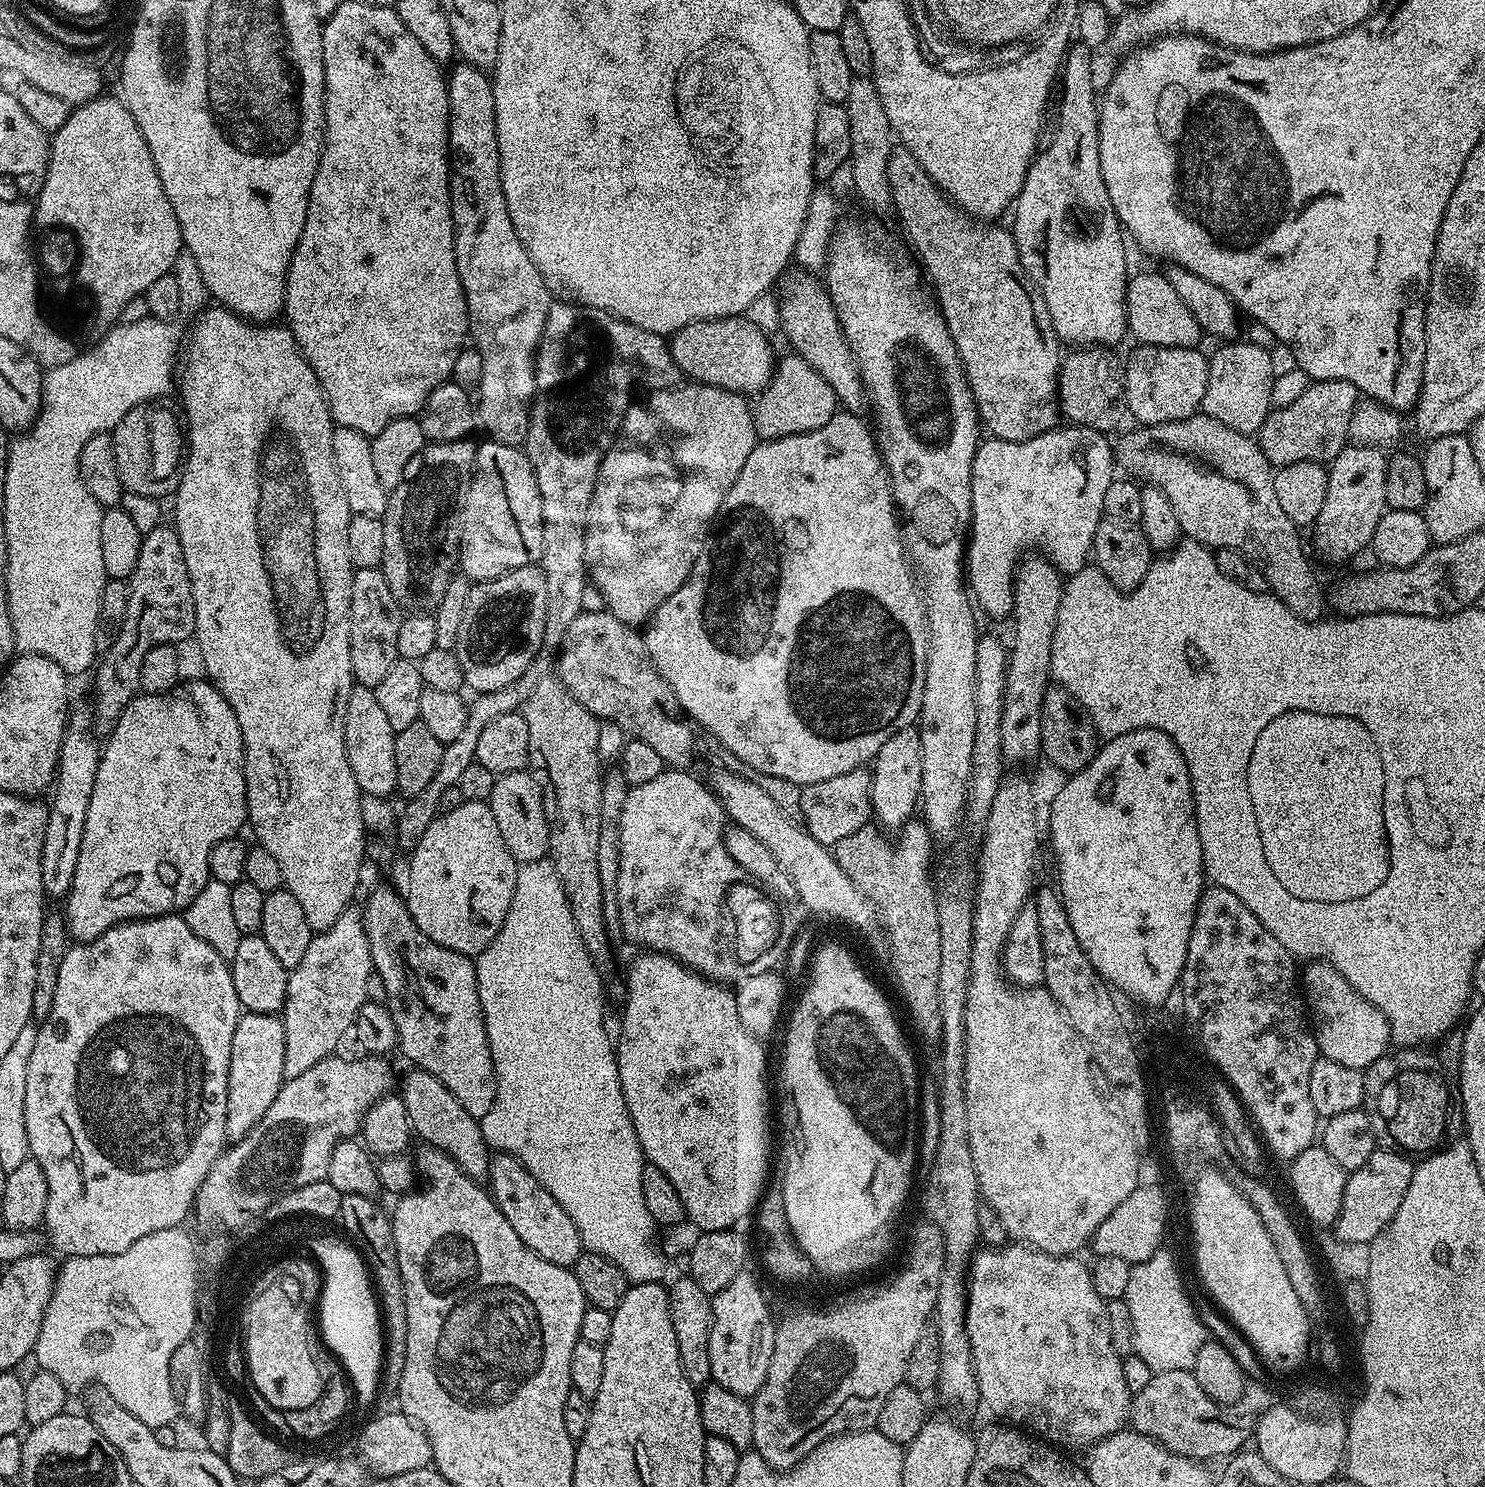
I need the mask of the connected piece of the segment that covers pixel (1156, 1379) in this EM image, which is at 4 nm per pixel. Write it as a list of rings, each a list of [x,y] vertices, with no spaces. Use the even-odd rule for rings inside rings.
[[[1166,1370],[1157,1372],[1143,1390],[1132,1398],[1130,1424],[1135,1431],[1156,1440],[1166,1450],[1192,1460],[1209,1462],[1215,1456],[1231,1457],[1249,1443],[1250,1432],[1240,1420],[1216,1416],[1218,1405],[1205,1394],[1192,1372]]]

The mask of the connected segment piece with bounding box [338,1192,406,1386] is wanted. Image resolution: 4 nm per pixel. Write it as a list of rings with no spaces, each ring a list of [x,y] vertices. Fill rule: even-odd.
[[[343,1193],[340,1198],[339,1223],[344,1223],[347,1239],[360,1253],[364,1265],[372,1277],[372,1286],[380,1305],[384,1334],[384,1363],[382,1380],[385,1385],[399,1385],[402,1370],[406,1366],[406,1290],[402,1282],[402,1270],[398,1266],[398,1254],[394,1246],[392,1218],[387,1211],[376,1205],[377,1201],[362,1194]]]

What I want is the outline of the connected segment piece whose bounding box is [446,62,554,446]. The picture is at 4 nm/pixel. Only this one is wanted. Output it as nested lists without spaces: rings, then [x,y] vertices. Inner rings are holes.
[[[467,62],[457,63],[447,73],[448,82],[448,147],[450,149],[450,183],[452,186],[452,224],[456,228],[456,265],[460,281],[464,287],[464,297],[468,303],[468,323],[471,335],[474,337],[475,347],[482,354],[482,382],[478,389],[478,424],[488,431],[487,435],[493,440],[503,444],[523,445],[528,438],[528,423],[532,417],[532,406],[536,399],[536,349],[540,346],[540,336],[544,333],[544,323],[548,312],[554,303],[553,293],[548,283],[542,278],[538,266],[526,254],[526,246],[518,238],[514,230],[514,222],[510,222],[510,210],[506,210],[506,194],[502,190],[502,178],[500,177],[500,159],[498,158],[498,134],[496,133],[496,119],[494,118],[494,90],[489,73],[482,68],[476,68]]]

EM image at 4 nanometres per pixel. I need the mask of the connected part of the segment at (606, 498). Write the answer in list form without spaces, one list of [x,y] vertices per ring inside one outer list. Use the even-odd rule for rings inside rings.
[[[695,382],[686,384],[653,391],[651,394],[645,395],[648,397],[641,404],[640,401],[633,403],[632,407],[625,412],[624,420],[620,424],[620,434],[612,449],[606,454],[598,472],[588,511],[586,563],[591,581],[603,600],[603,607],[612,612],[614,617],[633,626],[647,625],[658,610],[658,606],[662,606],[662,602],[666,602],[666,598],[670,598],[670,594],[674,594],[684,585],[690,570],[694,570],[694,562],[698,562],[698,558],[704,552],[704,545],[708,542],[712,525],[716,517],[720,515],[722,502],[726,498],[726,494],[730,494],[730,486],[734,486],[734,478],[738,478],[738,474],[742,474],[742,466],[746,466],[746,458],[750,458],[750,450],[754,450],[758,443],[758,437],[754,430],[752,408],[747,395],[731,392],[725,388],[716,388],[712,384]]]

